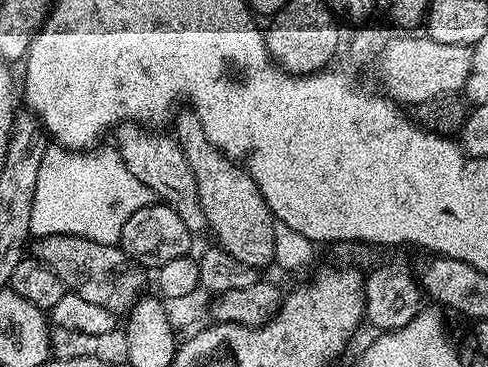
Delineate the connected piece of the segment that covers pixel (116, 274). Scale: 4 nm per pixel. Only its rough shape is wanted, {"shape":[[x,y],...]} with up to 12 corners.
{"shape":[[35,238],[28,251],[69,294],[119,317],[148,283],[115,244]]}

